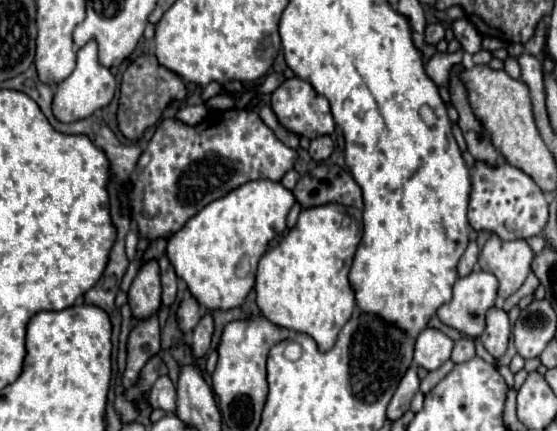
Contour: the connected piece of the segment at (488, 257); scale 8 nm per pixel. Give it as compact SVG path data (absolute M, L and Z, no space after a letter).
M492 235L480 251L480 267L498 277L502 299L510 297L520 289L524 279L530 273L534 253L524 239L502 241L498 235Z

